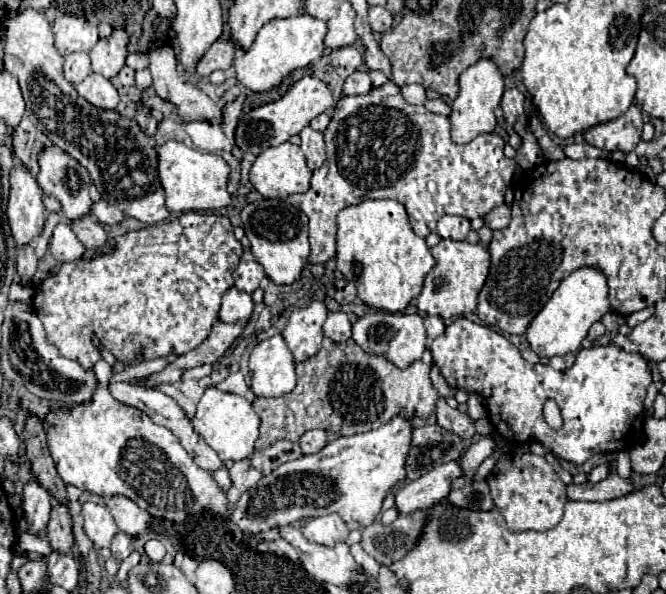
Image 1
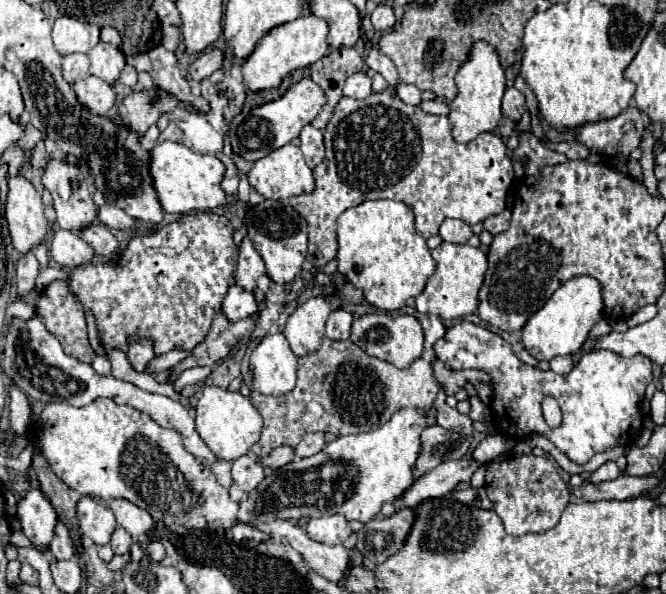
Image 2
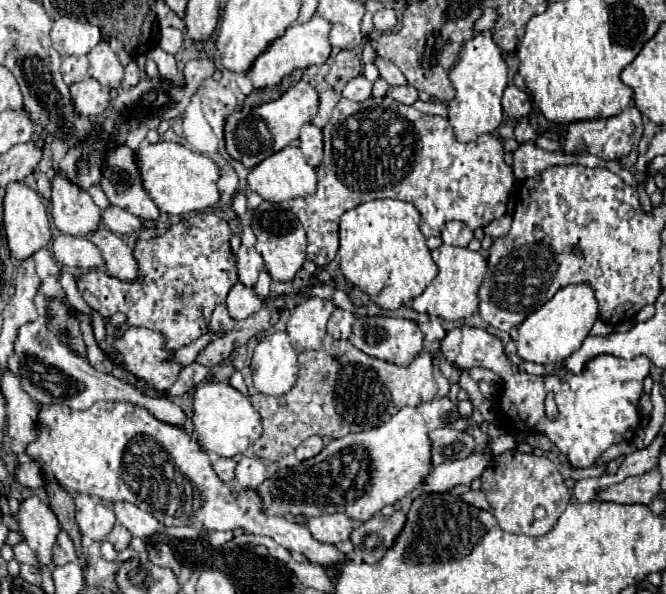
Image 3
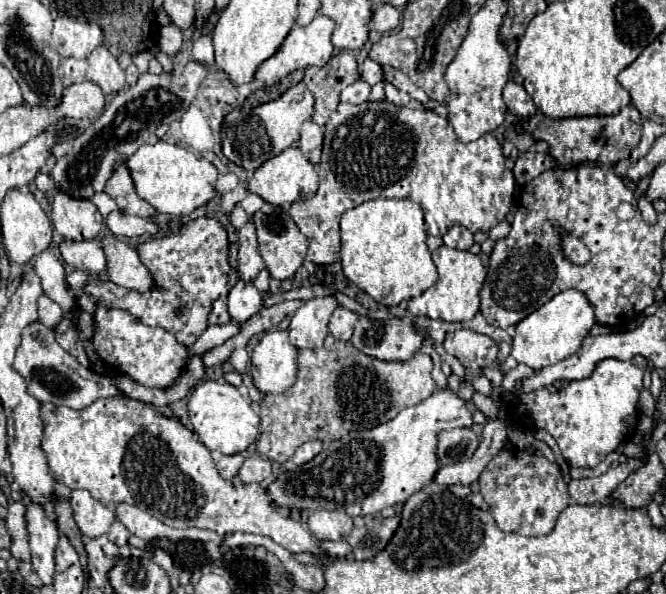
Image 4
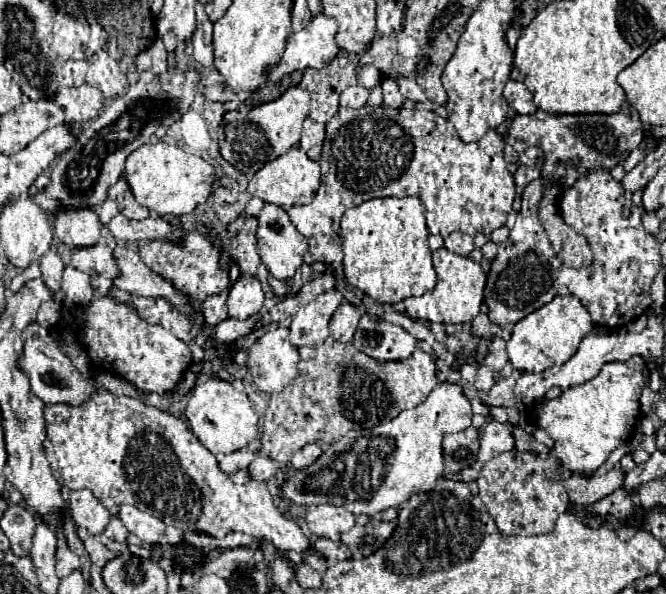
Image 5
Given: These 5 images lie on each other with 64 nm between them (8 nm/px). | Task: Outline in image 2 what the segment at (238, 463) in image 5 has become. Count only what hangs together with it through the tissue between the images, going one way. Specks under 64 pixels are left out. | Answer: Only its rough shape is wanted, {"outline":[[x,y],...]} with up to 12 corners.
{"outline":[[218,460],[212,466],[218,482],[224,488],[232,484],[232,462]]}

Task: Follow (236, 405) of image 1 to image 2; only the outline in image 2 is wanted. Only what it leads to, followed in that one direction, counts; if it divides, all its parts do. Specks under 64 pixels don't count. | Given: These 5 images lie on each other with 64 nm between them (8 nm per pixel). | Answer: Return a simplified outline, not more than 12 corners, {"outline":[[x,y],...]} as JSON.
{"outline":[[204,386],[196,432],[220,460],[244,456],[262,416],[240,392]]}

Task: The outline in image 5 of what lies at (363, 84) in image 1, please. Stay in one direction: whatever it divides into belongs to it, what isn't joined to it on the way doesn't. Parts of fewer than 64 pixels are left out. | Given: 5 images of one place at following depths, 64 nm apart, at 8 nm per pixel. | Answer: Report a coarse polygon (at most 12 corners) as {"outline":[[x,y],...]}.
{"outline":[[360,84],[346,88],[340,94],[340,106],[366,106],[368,94]]}

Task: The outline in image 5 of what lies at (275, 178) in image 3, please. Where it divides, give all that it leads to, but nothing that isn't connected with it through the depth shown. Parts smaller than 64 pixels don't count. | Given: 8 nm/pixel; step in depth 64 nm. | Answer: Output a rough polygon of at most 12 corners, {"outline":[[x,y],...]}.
{"outline":[[292,146],[266,162],[248,194],[282,208],[310,204],[320,164]]}

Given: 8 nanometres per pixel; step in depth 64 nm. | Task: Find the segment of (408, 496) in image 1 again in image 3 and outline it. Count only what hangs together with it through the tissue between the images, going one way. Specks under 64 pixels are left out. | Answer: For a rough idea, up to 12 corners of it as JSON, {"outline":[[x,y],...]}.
{"outline":[[488,450],[444,462],[424,480],[426,492],[470,484],[490,462]]}

